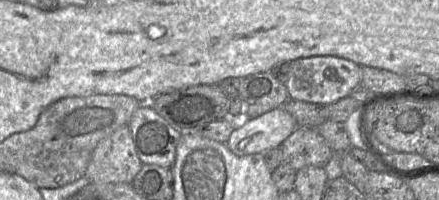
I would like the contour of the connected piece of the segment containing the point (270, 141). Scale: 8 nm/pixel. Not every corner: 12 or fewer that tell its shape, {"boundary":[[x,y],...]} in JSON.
{"boundary":[[277,107],[235,128],[238,156],[279,147],[296,127]]}

